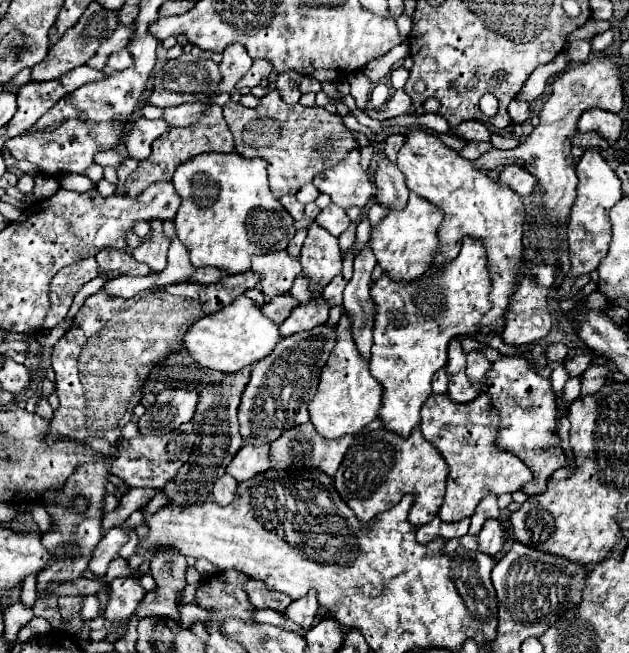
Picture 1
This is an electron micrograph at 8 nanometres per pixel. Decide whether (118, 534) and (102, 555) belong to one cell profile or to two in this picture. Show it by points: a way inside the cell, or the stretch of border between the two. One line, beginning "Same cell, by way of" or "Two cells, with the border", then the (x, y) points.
Same cell, by way of (110, 546)

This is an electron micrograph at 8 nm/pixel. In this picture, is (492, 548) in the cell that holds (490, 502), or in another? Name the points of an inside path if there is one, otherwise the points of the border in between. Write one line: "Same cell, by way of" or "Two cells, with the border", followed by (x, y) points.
Two cells, with the border (468, 533), (472, 535), (478, 534), (481, 531), (483, 524), (487, 520), (489, 520), (489, 518), (497, 519)

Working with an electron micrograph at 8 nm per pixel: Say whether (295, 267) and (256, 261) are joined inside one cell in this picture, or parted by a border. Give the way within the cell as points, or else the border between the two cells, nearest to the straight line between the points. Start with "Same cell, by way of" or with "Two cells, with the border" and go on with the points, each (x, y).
Same cell, by way of (275, 264)

